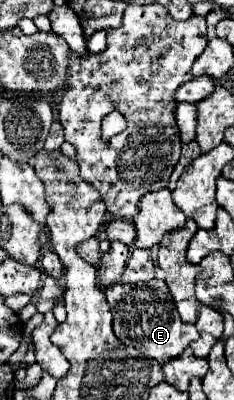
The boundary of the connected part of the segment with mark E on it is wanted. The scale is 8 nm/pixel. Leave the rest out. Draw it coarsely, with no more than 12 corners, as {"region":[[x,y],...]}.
{"region":[[162,280],[104,290],[114,334],[160,364],[198,338]]}

